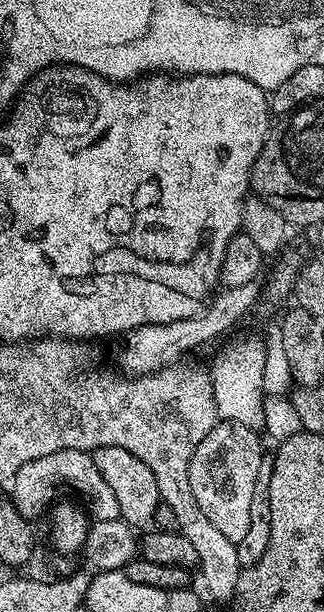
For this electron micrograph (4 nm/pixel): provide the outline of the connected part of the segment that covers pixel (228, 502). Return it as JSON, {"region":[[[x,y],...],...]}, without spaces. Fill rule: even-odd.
{"region":[[[219,422],[206,435],[204,442],[196,446],[196,454],[192,454],[192,462],[188,466],[188,482],[192,486],[192,494],[200,510],[204,510],[204,518],[208,518],[208,522],[212,522],[212,526],[216,526],[216,530],[220,530],[220,534],[228,538],[228,542],[237,545],[252,522],[252,494],[256,490],[258,471],[264,462],[262,444],[258,437],[259,433],[248,426]]]}

